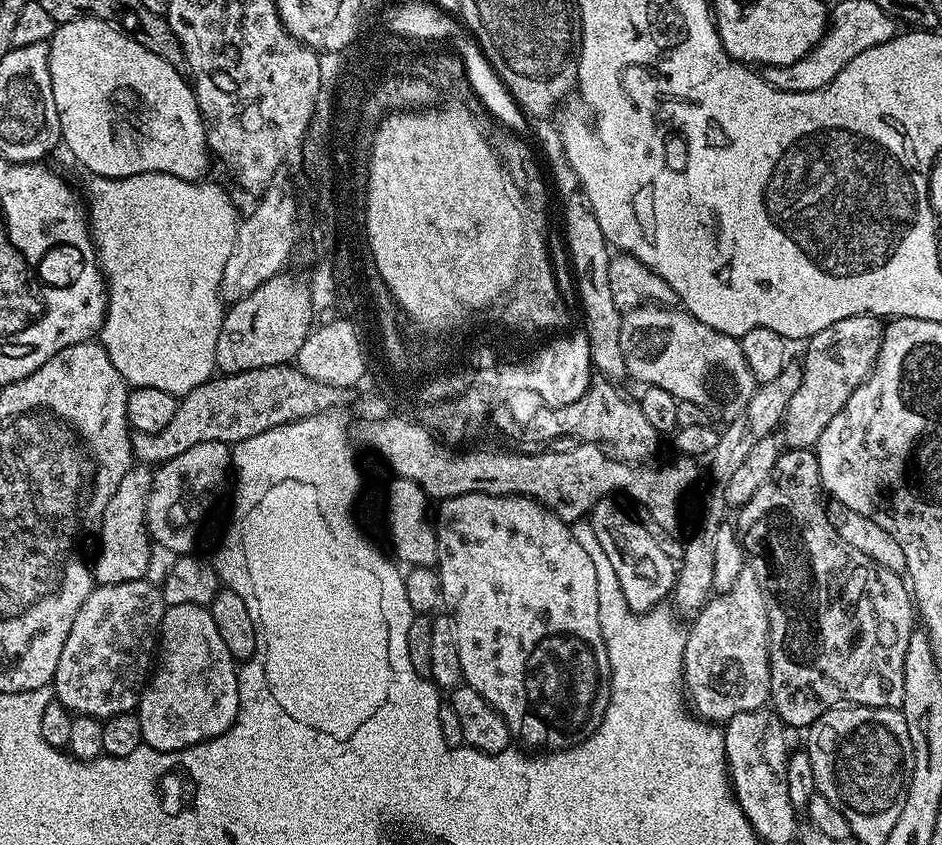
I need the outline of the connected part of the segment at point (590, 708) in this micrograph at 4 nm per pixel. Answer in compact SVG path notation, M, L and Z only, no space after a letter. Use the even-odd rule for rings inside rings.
M462 494L461 497L452 497L449 500L441 500L438 504L436 512L436 520L434 519L434 527L437 536L439 563L438 571L440 573L440 595L443 603L448 604L447 611L450 613L454 626L456 627L456 645L458 646L458 658L462 662L462 674L464 675L463 683L474 689L494 710L498 710L498 714L502 714L502 718L506 722L506 726L512 732L512 740L518 742L521 740L523 747L528 750L559 750L562 748L572 748L576 744L581 744L586 738L590 738L590 734L594 734L594 730L598 730L598 726L602 722L602 718L606 714L606 706L610 702L610 682L612 675L610 674L610 658L606 654L606 642L602 638L602 626L598 622L598 578L594 574L594 562L590 562L590 554L586 554L586 550L582 550L582 546L572 536L571 527L567 523L561 521L554 513L544 507L539 500L526 496L491 496L490 494Z

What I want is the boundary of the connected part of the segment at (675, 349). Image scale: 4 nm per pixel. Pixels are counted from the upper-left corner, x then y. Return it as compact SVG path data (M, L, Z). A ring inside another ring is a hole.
M643 304L641 308L632 308L629 312L623 313L620 318L620 338L622 340L622 358L626 358L626 370L631 379L636 379L640 386L649 388L661 388L670 394L674 394L677 400L692 402L700 407L709 417L713 416L716 420L727 422L736 420L744 414L750 398L756 393L758 387L754 374L750 374L750 366L746 366L746 357L742 355L742 346L739 339L735 336L727 336L710 326L706 326L698 318L694 318L688 311L680 306L661 306L659 304Z

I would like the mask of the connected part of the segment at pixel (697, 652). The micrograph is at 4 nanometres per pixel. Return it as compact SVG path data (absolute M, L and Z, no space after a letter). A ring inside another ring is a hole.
M745 566L730 590L708 600L685 633L683 687L699 719L725 724L737 714L767 705L770 698L768 634L765 595L752 567Z

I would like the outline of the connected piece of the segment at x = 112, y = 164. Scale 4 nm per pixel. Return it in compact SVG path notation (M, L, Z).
M81 16L74 22L66 22L59 25L51 40L47 43L48 61L50 62L50 74L52 75L52 89L54 90L54 106L58 110L58 122L60 123L60 139L63 147L72 151L72 156L84 168L89 168L92 176L109 176L117 180L130 174L146 174L147 172L161 172L162 174L174 174L174 178L199 181L200 176L208 168L208 129L200 115L200 107L196 101L196 93L189 81L180 77L181 69L175 64L158 58L158 54L150 54L146 46L134 42L127 34L121 32L115 23L106 20L97 20L94 16Z

